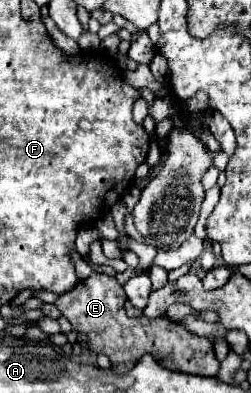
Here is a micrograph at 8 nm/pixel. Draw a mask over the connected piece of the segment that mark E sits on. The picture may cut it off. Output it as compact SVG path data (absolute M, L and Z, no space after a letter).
M93 272L87 282L81 280L73 290L59 296L55 306L71 322L75 332L89 334L89 348L97 354L105 354L111 360L115 372L131 370L143 354L151 354L161 366L185 374L217 376L219 360L213 354L213 342L191 334L183 324L171 322L165 316L159 318L129 318L123 308L123 288L107 274Z

